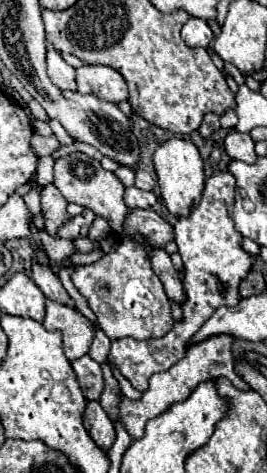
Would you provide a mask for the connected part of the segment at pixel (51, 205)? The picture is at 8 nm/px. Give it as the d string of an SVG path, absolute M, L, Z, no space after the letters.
M47 185L41 189L41 209L45 213L45 231L49 235L57 235L57 229L69 221L69 215L65 211L67 201L59 193L55 185Z

